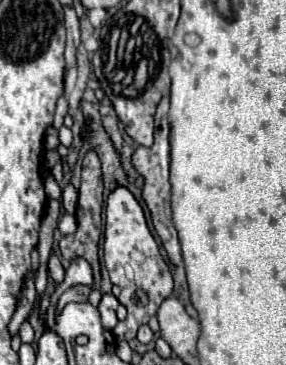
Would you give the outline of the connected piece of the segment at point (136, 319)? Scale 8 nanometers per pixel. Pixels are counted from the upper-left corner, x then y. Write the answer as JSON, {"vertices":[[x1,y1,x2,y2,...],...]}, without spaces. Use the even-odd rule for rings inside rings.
{"vertices":[[115,188,109,194,105,218,107,220,103,240,103,262,111,282,121,288,119,302,127,308,127,318,113,328,113,334,117,340,131,340,135,338,139,326,147,324,149,318,157,314,159,304,171,294,173,278,167,262,159,252,157,242,153,240,147,228,143,208,127,188]]}

